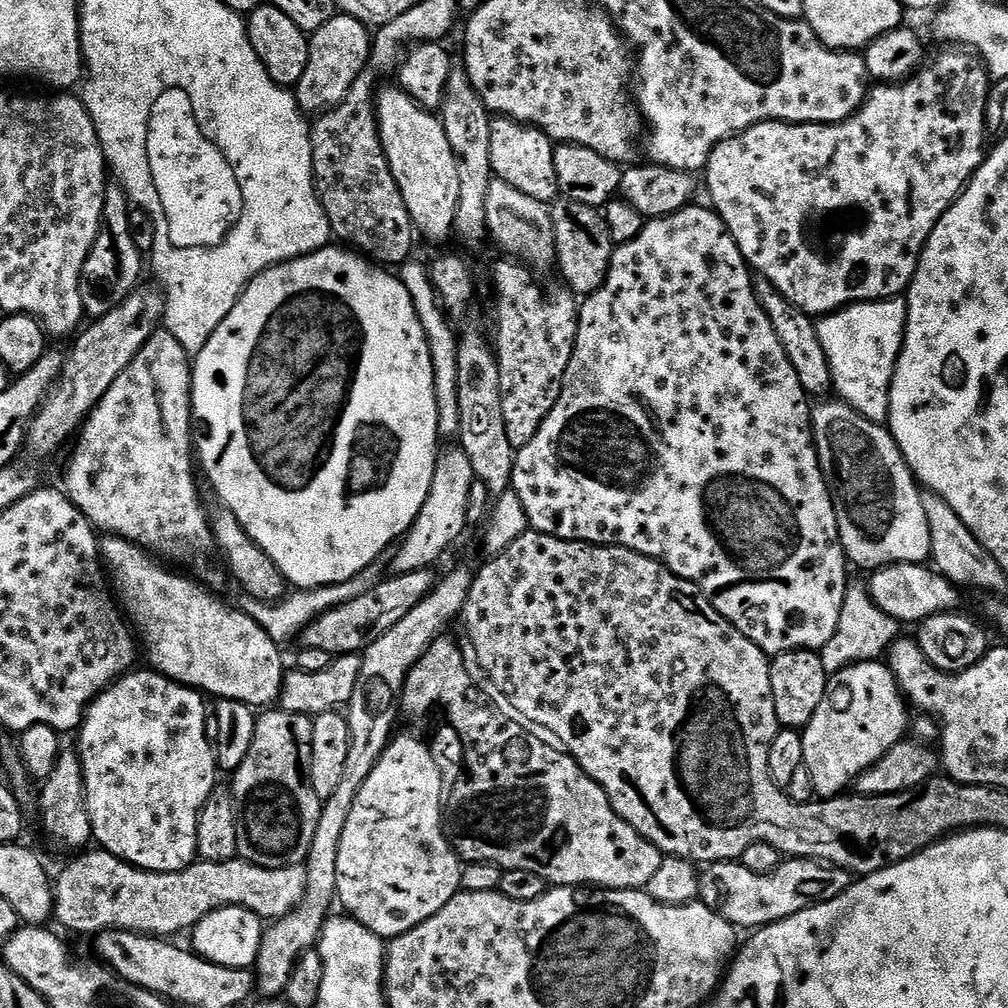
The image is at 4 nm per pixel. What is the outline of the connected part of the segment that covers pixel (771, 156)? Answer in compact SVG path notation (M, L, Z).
M944 50L941 56L936 56L927 61L921 67L920 71L915 72L909 80L905 80L899 84L881 83L879 86L873 87L869 91L868 99L864 105L856 112L849 120L843 120L840 124L783 124L781 120L768 120L764 124L755 124L752 128L747 128L745 132L740 132L737 136L731 136L728 140L722 140L713 148L712 153L708 156L708 161L702 173L704 184L708 187L708 196L711 207L714 209L717 216L720 217L722 223L728 227L728 233L734 238L734 242L738 246L738 250L744 256L744 260L749 266L749 269L756 276L765 276L770 282L774 282L774 286L778 286L778 290L790 302L794 302L794 306L798 306L804 313L813 318L827 316L830 312L837 312L840 308L847 308L850 304L859 304L861 302L871 302L873 300L891 300L899 297L901 294L907 293L908 285L911 284L916 267L920 261L922 250L926 246L926 242L930 238L930 234L934 230L934 226L942 218L942 214L946 214L946 210L952 205L960 193L968 186L968 181L975 176L980 165L986 159L986 147L984 148L984 140L986 141L986 133L984 130L984 103L988 97L990 87L990 77L988 69L984 67L984 61L979 56L968 50Z

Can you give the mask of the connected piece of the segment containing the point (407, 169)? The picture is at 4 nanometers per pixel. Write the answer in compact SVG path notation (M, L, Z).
M396 86L381 87L375 101L376 124L380 127L380 141L390 170L394 174L394 182L398 182L402 202L406 202L406 210L410 214L415 231L419 235L421 232L428 240L444 240L448 235L451 237L456 226L456 207L458 206L458 166L454 150L450 150L450 138L446 138L446 130L440 125L439 115L415 104Z

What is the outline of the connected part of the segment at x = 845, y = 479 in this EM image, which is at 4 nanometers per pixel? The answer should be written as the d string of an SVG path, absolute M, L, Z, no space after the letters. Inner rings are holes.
M832 398L813 407L812 438L820 469L828 489L832 491L832 505L836 511L838 534L845 557L867 570L884 568L888 564L924 564L932 551L930 522L926 522L926 510L922 506L922 488L887 427L862 418L848 404Z

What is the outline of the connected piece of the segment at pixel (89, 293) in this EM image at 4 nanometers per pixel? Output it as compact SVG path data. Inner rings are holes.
M115 182L109 183L104 189L100 229L94 246L88 251L80 275L80 293L85 317L95 318L110 314L110 310L121 304L141 283L142 253L138 250L138 246L134 246L134 238L130 238L129 207L130 201L123 188Z

